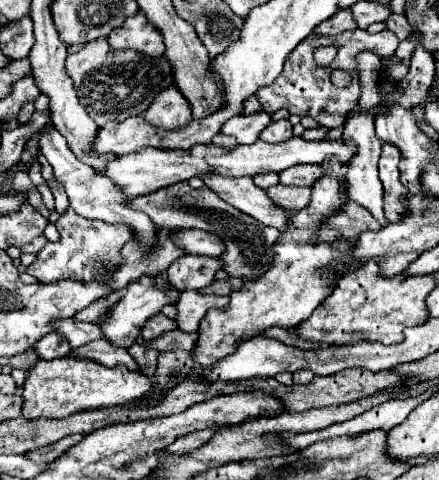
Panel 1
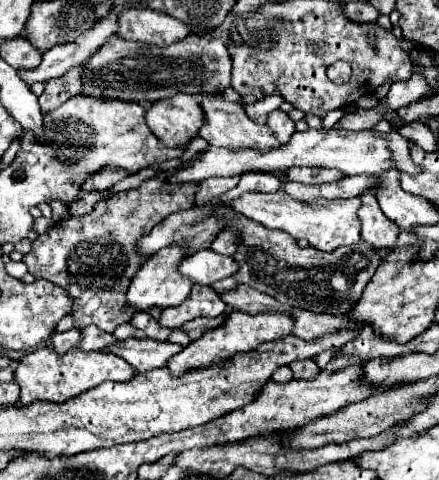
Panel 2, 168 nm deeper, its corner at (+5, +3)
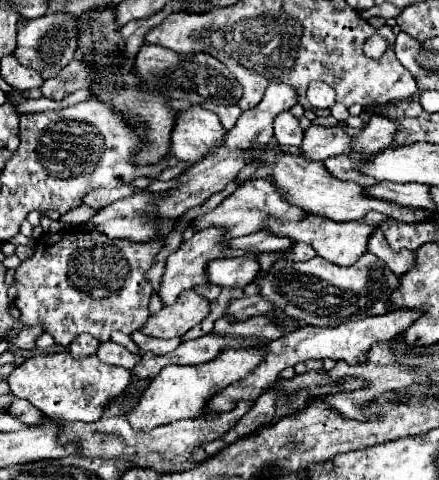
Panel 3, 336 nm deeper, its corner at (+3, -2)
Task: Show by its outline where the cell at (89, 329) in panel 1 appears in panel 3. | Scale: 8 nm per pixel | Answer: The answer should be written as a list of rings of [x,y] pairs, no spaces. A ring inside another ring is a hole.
[[[112,340],[102,342],[100,348],[98,348],[98,352],[96,352],[96,356],[98,356],[102,362],[106,362],[106,364],[122,366],[122,368],[128,368],[128,370],[134,368],[136,360],[140,360],[138,354],[130,354],[124,346],[120,346],[120,344],[112,342]]]

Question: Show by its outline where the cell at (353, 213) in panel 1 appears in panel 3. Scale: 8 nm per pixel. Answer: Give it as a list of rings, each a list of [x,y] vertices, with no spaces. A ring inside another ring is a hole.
[[[368,212],[362,220],[352,220],[352,222],[324,220],[322,216],[316,216],[316,214],[306,214],[298,222],[280,222],[278,218],[268,216],[264,230],[272,232],[276,236],[286,236],[294,242],[304,242],[304,244],[312,246],[316,250],[316,254],[326,258],[328,262],[348,266],[348,264],[354,264],[354,260],[358,260],[366,252],[368,236],[372,234],[372,228],[376,228],[382,220],[384,220],[384,216],[380,212]]]

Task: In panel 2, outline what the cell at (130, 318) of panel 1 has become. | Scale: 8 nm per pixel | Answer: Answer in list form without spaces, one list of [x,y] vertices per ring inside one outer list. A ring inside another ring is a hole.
[[[178,245],[178,247],[164,247],[162,251],[154,253],[144,267],[138,271],[138,275],[132,279],[130,287],[128,287],[128,301],[132,307],[136,307],[138,311],[148,311],[154,305],[160,305],[162,309],[166,307],[174,307],[180,305],[192,289],[192,279],[186,279],[180,275],[178,267],[182,263],[184,257],[188,257],[188,251],[182,251],[182,247],[186,245]]]

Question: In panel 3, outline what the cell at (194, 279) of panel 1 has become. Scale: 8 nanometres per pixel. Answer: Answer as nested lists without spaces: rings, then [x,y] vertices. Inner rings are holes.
[[[252,254],[240,258],[218,258],[208,262],[206,266],[210,284],[230,286],[230,288],[244,288],[254,280],[258,270],[260,264]]]

